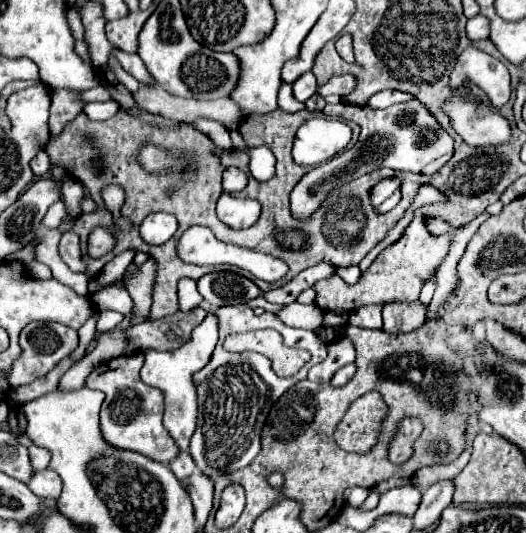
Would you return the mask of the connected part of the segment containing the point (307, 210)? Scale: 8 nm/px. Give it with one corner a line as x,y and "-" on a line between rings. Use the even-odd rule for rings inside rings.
411,100
407,104
395,104
385,110
373,110
368,105
358,106
345,102
327,104
325,114
335,118
353,120
361,126
361,136
357,146
351,150
337,154
335,158
319,164
317,168
309,170
299,184
291,192
291,214
293,218
307,222
329,196
329,192
337,186
343,186
363,174
369,174
379,168
403,170
403,172
421,172
429,162
435,158
453,152
453,138
439,126
437,118
425,108
423,102

